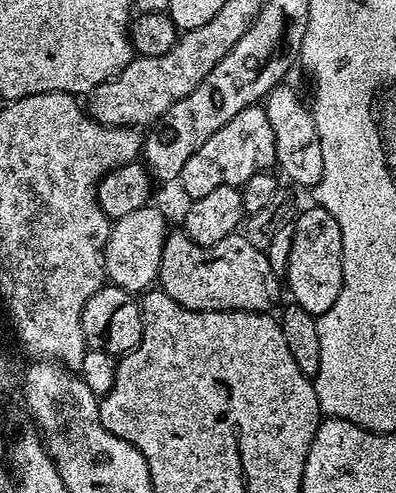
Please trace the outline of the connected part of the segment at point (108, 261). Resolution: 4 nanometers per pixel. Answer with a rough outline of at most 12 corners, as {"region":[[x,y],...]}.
{"region":[[149,203],[111,222],[107,280],[133,295],[160,276],[170,226]]}

